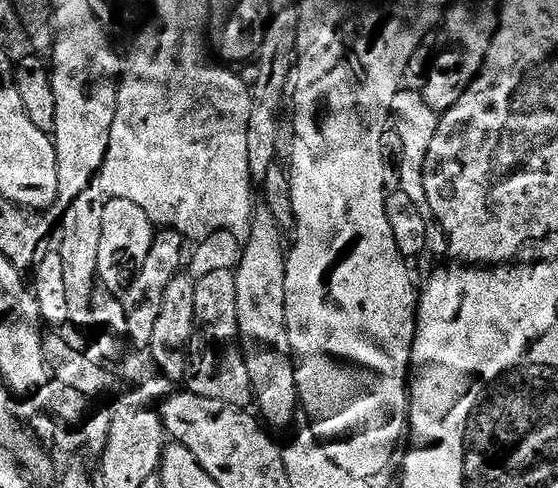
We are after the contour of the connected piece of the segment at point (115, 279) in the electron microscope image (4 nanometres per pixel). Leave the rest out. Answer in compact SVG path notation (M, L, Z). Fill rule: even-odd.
M112 197L105 200L105 215L101 226L101 248L97 254L97 274L102 288L110 293L122 294L132 279L145 267L145 259L149 255L149 247L153 247L153 239L157 226L137 207L137 203L129 203L129 199Z

